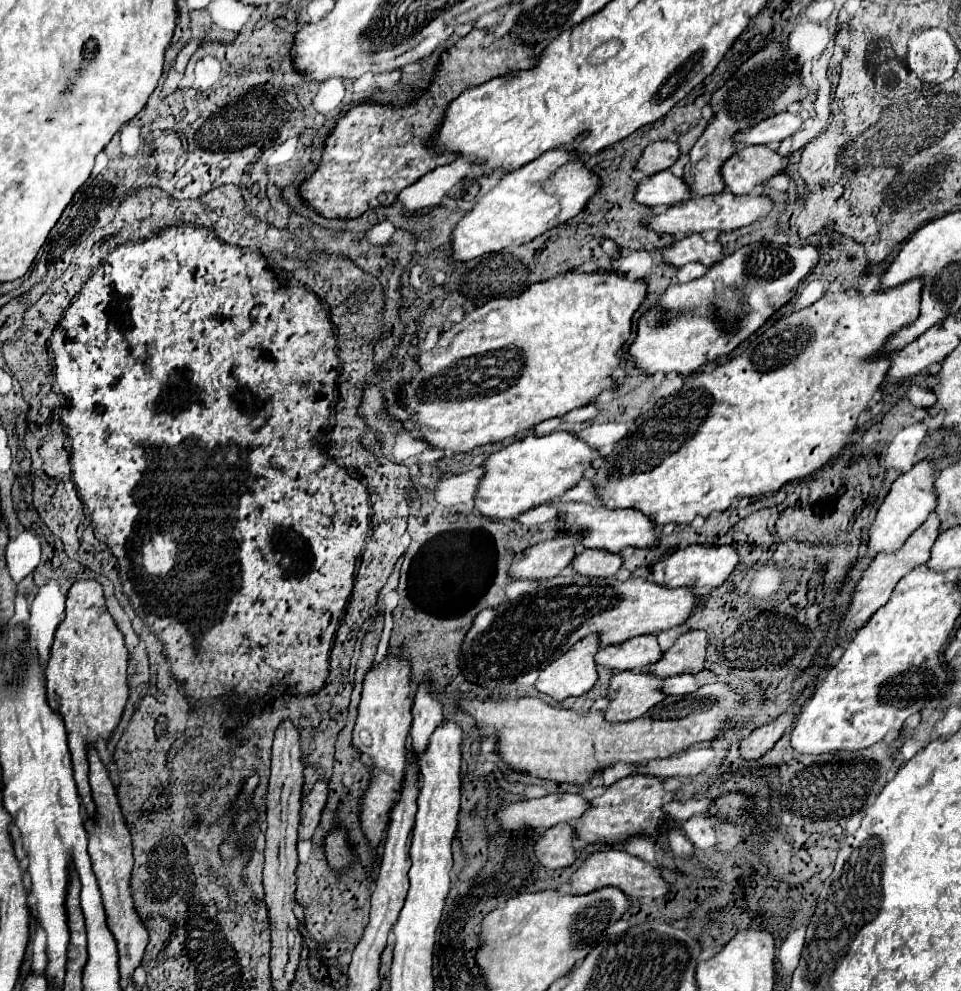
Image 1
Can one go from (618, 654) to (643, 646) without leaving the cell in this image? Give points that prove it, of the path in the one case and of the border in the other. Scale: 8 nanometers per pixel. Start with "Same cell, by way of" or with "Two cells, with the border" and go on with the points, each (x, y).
Same cell, by way of (631, 658)

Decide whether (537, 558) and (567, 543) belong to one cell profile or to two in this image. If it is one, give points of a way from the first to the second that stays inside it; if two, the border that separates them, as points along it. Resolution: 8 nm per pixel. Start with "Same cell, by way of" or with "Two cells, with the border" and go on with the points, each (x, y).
Same cell, by way of (545, 550)

